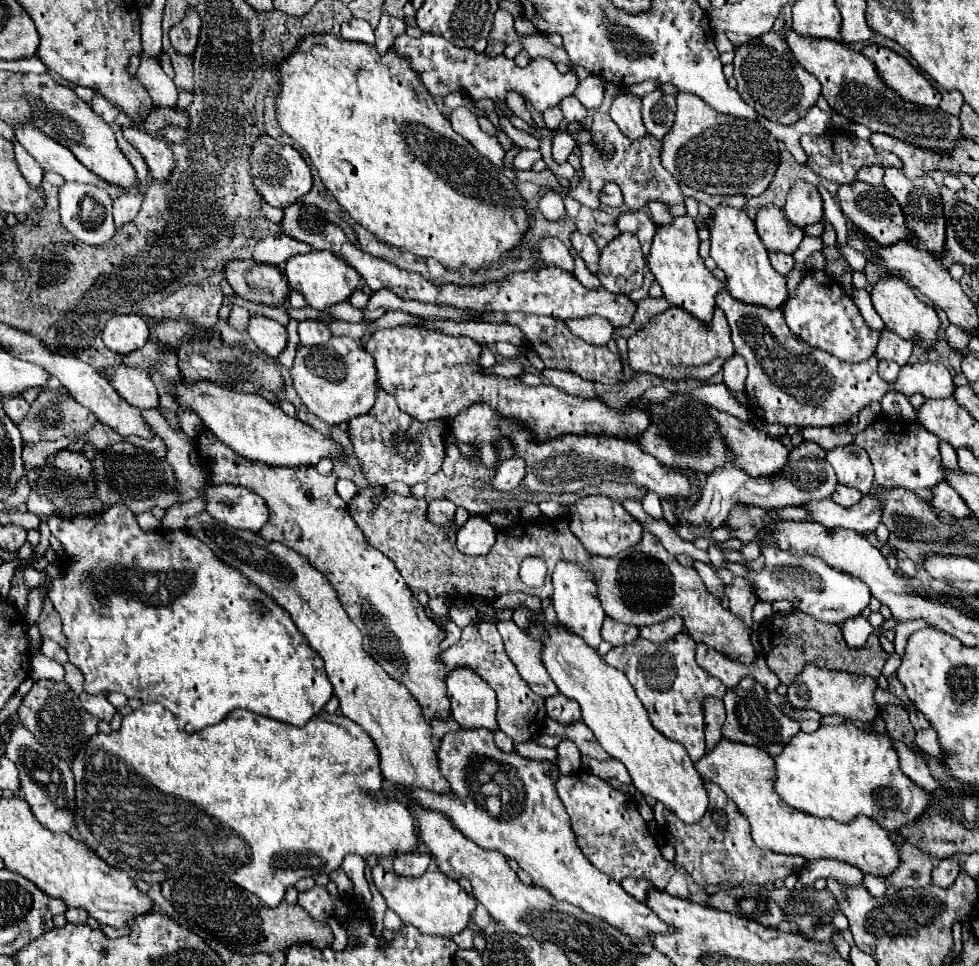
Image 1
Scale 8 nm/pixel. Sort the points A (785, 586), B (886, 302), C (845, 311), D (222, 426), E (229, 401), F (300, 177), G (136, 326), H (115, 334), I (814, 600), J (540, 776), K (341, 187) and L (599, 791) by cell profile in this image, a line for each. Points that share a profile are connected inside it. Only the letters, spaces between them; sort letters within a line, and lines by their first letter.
A I
B
C
D E
F
G H
J
K
L

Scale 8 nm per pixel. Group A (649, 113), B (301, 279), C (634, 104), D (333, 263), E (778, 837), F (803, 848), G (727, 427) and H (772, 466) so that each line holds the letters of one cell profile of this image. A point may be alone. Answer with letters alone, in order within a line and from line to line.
A
B D
C
E F
G H

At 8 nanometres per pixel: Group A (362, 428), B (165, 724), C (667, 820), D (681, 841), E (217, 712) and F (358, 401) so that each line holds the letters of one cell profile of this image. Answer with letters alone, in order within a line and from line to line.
A
B
C D
E
F

